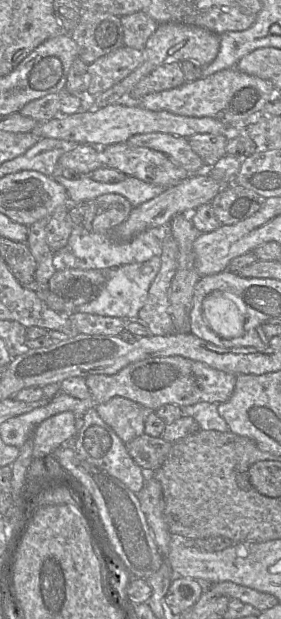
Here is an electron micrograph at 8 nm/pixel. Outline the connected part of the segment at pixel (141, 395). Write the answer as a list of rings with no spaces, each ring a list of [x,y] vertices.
[[[181,356],[147,358],[129,364],[113,375],[89,375],[86,384],[95,407],[115,396],[127,398],[141,405],[147,412],[155,412],[166,404],[179,407],[200,402],[221,404],[233,394],[236,375],[217,370],[202,362]]]

